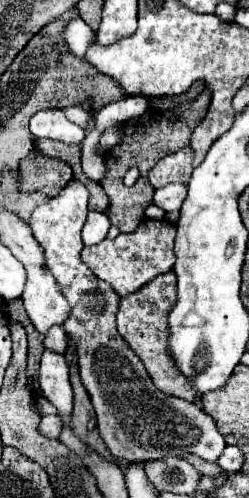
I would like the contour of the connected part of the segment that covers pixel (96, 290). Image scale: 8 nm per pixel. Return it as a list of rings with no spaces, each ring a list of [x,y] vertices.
[[[71,180],[57,198],[33,210],[31,230],[45,250],[45,264],[57,278],[63,296],[71,306],[71,316],[63,328],[73,336],[79,354],[79,374],[97,412],[97,426],[111,454],[123,462],[141,464],[165,456],[197,454],[207,462],[217,462],[225,448],[215,420],[199,404],[163,394],[149,378],[141,358],[127,346],[115,326],[119,296],[93,276],[81,260],[81,228],[87,218],[89,192],[79,180]]]

